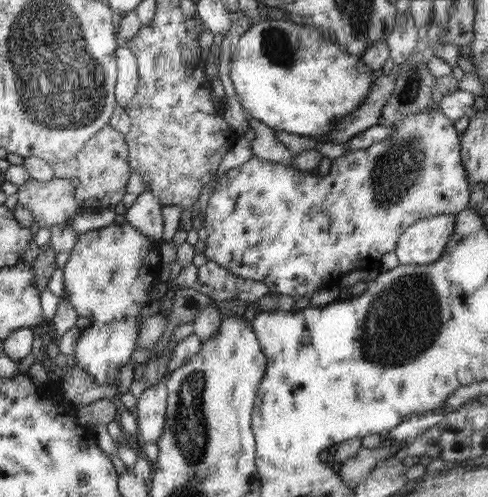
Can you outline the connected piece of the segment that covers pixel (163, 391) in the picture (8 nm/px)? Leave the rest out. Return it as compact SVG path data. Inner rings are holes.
M163 384L147 388L137 399L137 426L141 442L155 442L166 426L169 389Z

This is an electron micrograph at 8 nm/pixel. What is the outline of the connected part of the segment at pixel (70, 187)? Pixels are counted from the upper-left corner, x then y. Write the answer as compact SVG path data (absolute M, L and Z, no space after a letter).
M54 177L49 181L30 179L16 189L17 204L32 212L33 222L41 228L52 229L53 226L68 224L78 212L74 200L74 184L70 179Z

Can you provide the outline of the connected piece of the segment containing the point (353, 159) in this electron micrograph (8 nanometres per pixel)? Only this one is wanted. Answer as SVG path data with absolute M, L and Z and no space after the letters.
M427 109L418 112L418 114L408 114L393 125L394 130L392 130L392 134L388 134L388 138L382 138L380 142L374 142L368 148L348 152L346 156L331 160L331 169L326 176L287 168L285 164L263 161L253 156L242 166L230 169L227 173L218 176L218 182L212 191L213 195L210 196L209 205L206 206L204 212L203 228L207 233L207 238L202 253L207 259L216 262L226 270L230 270L232 274L248 278L248 280L255 280L255 282L262 282L265 286L268 286L269 293L290 296L294 302L301 297L311 298L314 293L322 290L322 286L328 280L332 280L332 278L336 278L344 272L360 270L360 254L362 254L362 264L364 266L372 266L372 262L380 262L380 258L384 254L394 252L394 248L397 248L396 242L418 220L438 215L456 216L468 206L470 182L468 182L465 165L462 164L462 158L460 158L460 134L454 130L452 121L440 110L435 113Z

